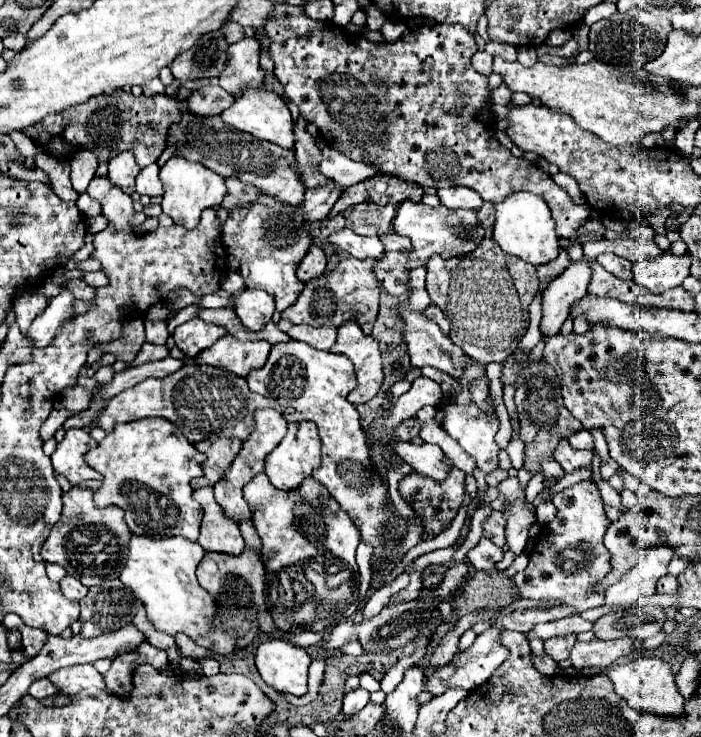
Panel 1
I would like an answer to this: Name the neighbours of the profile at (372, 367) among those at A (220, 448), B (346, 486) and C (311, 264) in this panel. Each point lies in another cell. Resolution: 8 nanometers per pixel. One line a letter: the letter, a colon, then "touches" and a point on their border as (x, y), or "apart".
A: apart
B: touches (354, 374)
C: apart

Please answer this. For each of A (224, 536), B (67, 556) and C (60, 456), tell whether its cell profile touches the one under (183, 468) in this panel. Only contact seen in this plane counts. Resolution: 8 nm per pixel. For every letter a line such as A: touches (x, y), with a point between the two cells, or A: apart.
A: touches (202, 513)
B: touches (117, 507)
C: touches (90, 465)

